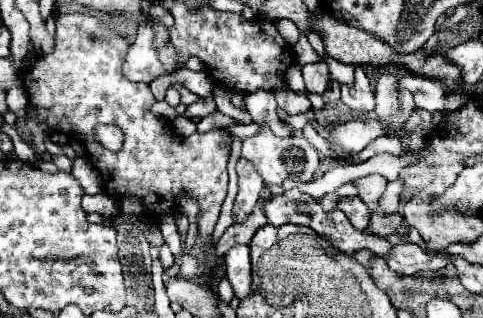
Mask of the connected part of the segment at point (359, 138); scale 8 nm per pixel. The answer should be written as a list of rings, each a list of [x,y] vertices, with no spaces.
[[[366,118],[366,120],[350,120],[344,124],[338,124],[332,130],[330,148],[336,154],[356,154],[364,150],[374,138],[384,136],[384,122],[378,118]]]

